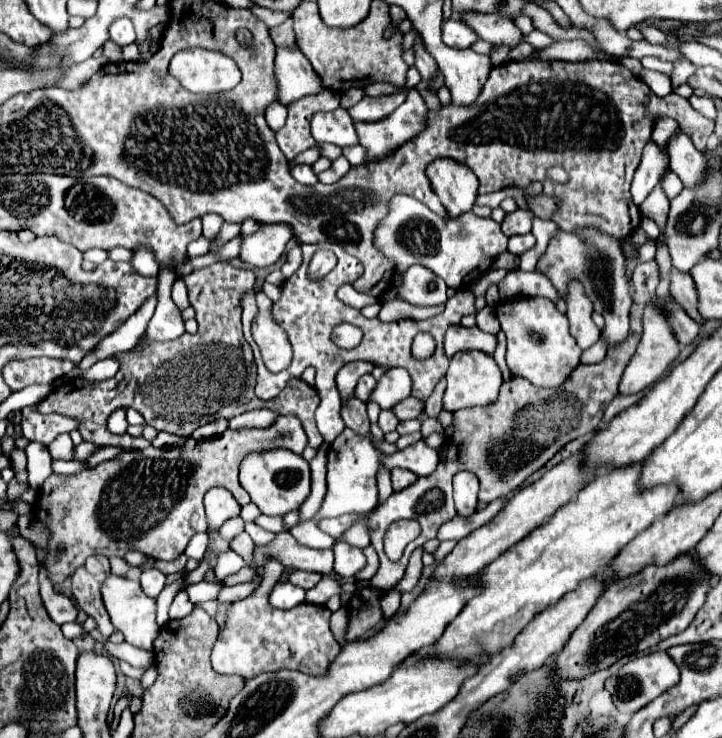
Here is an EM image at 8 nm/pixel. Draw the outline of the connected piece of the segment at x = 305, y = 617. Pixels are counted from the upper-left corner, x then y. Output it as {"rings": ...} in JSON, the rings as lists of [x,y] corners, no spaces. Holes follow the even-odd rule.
{"rings":[[[267,559],[263,566],[263,583],[245,599],[235,601],[227,611],[225,625],[219,631],[219,639],[213,645],[211,663],[217,673],[239,675],[253,679],[259,673],[297,669],[309,675],[323,675],[329,663],[339,655],[341,645],[329,631],[331,611],[325,605],[301,603],[293,609],[275,609],[269,603],[273,585],[279,581],[283,569],[276,559]],[[245,669],[245,673],[243,673]]]}

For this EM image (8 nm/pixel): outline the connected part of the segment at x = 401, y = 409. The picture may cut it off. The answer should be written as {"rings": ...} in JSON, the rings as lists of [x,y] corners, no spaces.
{"rings":[[[409,397],[405,403],[399,403],[397,407],[393,407],[393,413],[397,415],[399,421],[405,421],[405,419],[419,419],[423,409],[425,409],[425,403],[421,399]]]}

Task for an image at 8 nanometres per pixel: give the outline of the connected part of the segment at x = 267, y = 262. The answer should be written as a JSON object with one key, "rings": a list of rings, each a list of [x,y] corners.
{"rings":[[[259,227],[253,235],[243,237],[239,257],[257,269],[271,267],[279,261],[289,239],[289,227]]]}

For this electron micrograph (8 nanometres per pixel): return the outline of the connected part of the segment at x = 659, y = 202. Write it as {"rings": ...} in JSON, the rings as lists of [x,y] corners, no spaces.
{"rings":[[[661,180],[650,193],[650,195],[645,199],[643,205],[639,207],[641,213],[644,217],[651,217],[657,221],[657,225],[661,229],[665,229],[665,223],[667,223],[667,213],[669,213],[670,200],[664,193]]]}

